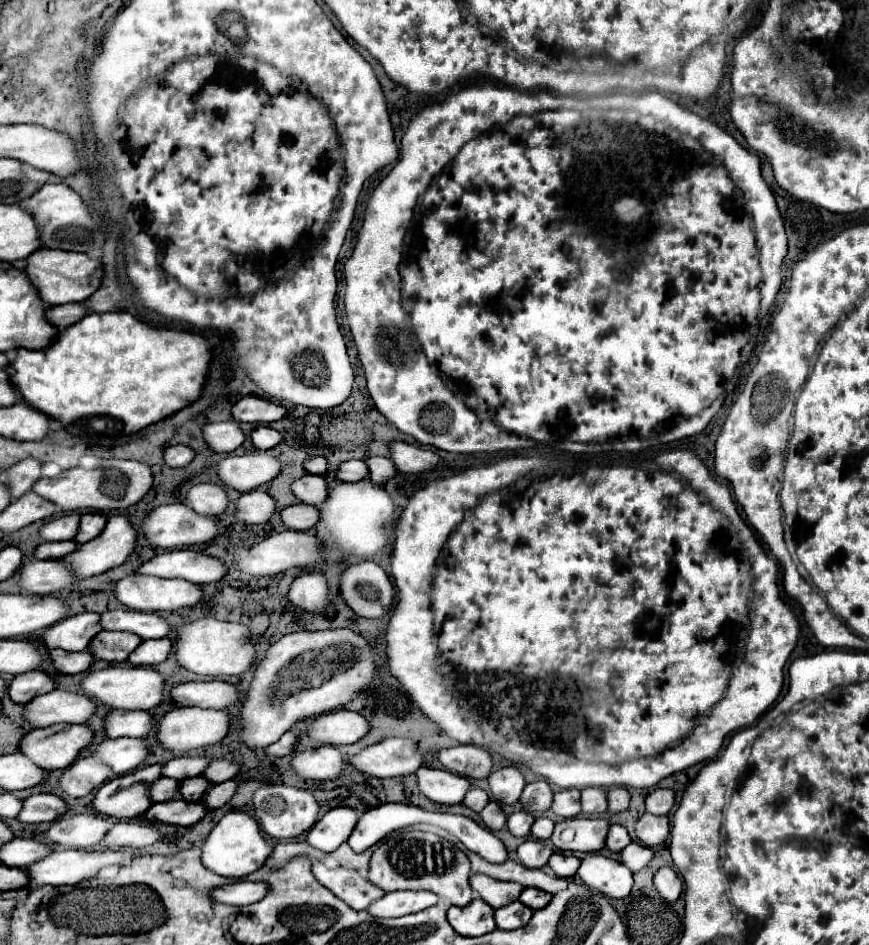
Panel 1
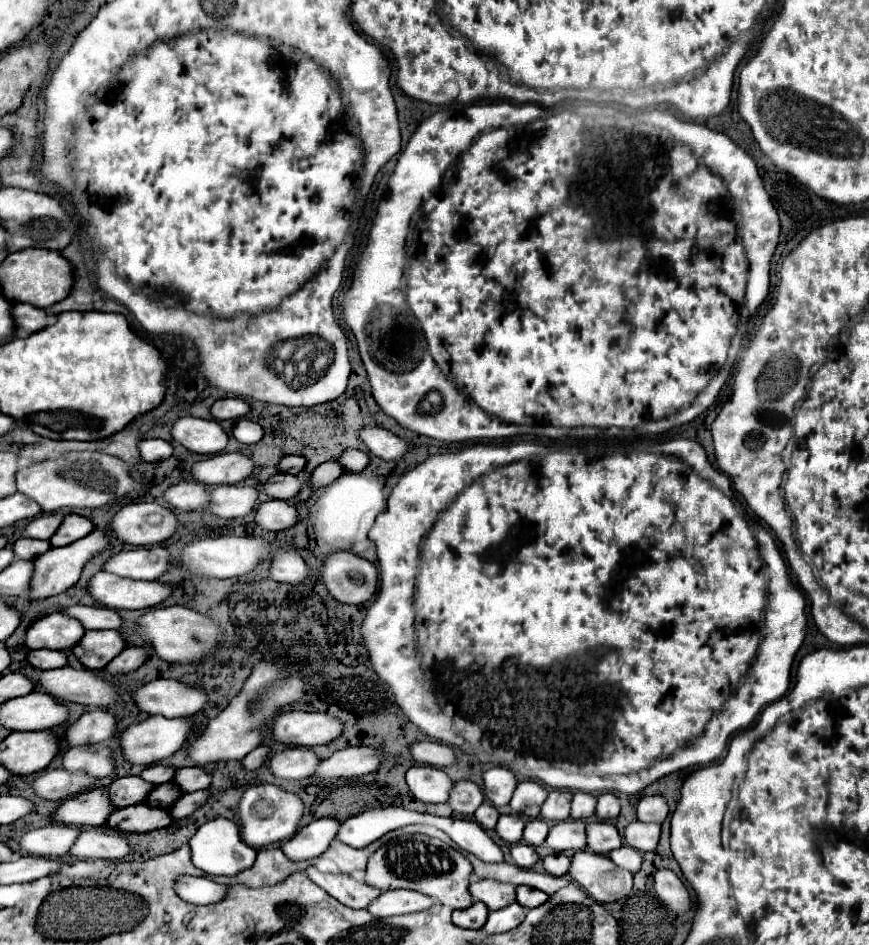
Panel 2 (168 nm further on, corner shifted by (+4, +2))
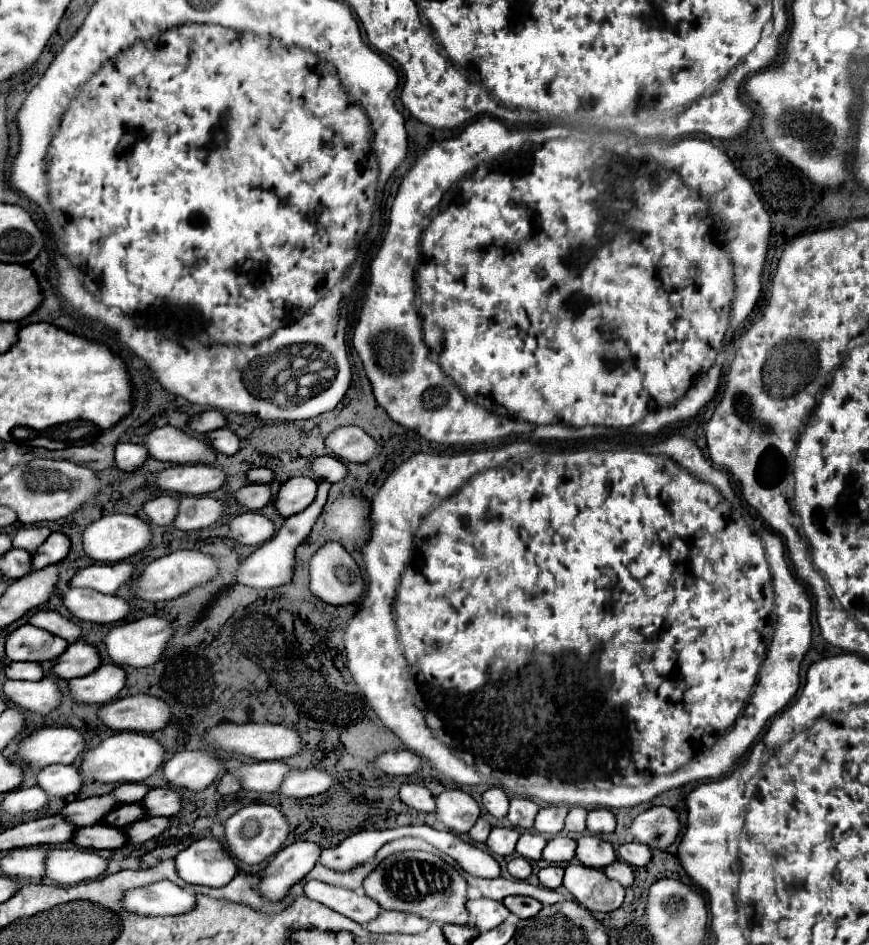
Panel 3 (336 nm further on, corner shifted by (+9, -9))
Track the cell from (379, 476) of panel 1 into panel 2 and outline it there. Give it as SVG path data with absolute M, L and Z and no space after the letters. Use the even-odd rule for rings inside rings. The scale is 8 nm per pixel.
M345 450L337 460L345 472L361 472L369 464L369 456L361 450Z

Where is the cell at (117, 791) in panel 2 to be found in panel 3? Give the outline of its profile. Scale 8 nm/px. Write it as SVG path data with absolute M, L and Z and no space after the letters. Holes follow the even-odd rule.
M108 793L108 795L72 801L62 809L62 815L68 821L72 821L76 827L86 827L100 823L100 819L104 819L104 815L108 815L108 811L116 807L118 807L116 799L112 799L112 793Z

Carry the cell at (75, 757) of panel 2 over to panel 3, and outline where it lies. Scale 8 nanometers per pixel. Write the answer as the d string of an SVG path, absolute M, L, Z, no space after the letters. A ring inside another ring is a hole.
M48 765L38 773L38 785L52 797L78 793L82 783L82 773L74 765Z

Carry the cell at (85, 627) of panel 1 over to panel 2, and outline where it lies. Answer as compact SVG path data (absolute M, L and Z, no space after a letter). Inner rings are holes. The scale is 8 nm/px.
M61 612L47 614L35 620L25 632L25 646L27 648L49 648L49 650L67 650L81 640L85 628L71 620Z

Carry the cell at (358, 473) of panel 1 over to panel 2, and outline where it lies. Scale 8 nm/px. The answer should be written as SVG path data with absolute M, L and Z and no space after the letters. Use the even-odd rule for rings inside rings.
M337 460L335 462L325 462L325 464L321 464L321 466L317 466L313 470L313 474L311 474L311 486L315 486L315 488L329 486L341 474L343 474L343 468L341 468L341 464Z

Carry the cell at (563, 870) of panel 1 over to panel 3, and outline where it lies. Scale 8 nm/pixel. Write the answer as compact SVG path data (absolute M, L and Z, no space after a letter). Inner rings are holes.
M548 865L538 871L540 883L548 889L558 889L562 885L562 875L564 875L564 869L558 865Z

